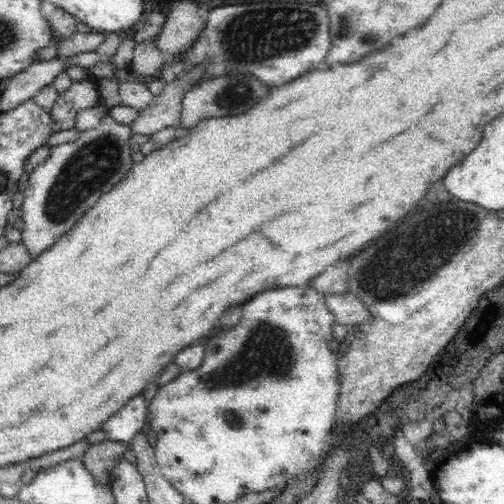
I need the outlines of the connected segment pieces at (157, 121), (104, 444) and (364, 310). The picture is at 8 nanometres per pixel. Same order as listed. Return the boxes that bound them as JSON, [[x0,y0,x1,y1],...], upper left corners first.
[[128,64,206,137],[82,439,131,486],[324,292,370,328]]

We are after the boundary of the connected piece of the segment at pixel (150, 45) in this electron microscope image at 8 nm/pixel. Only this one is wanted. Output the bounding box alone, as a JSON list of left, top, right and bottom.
[128,37,166,78]

